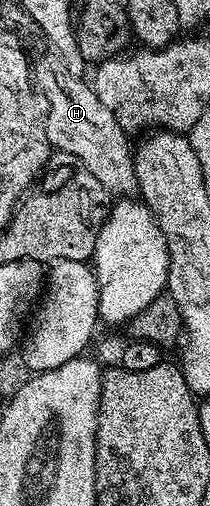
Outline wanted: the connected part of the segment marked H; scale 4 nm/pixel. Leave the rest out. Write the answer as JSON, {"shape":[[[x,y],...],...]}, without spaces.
{"shape":[[[35,59],[32,64],[32,76],[36,81],[36,87],[48,105],[46,129],[48,130],[51,145],[59,153],[67,154],[66,152],[71,152],[78,159],[77,163],[86,171],[91,172],[106,187],[107,193],[114,195],[115,192],[115,197],[118,198],[126,198],[137,193],[138,179],[134,173],[132,140],[130,144],[129,138],[126,137],[129,136],[127,129],[122,128],[120,122],[116,122],[112,110],[108,110],[108,106],[104,106],[100,102],[100,98],[96,98],[93,87],[87,81],[85,84],[85,79],[82,76],[73,76],[68,69],[62,67],[61,63],[53,63],[49,64],[46,60],[37,61]]]}

